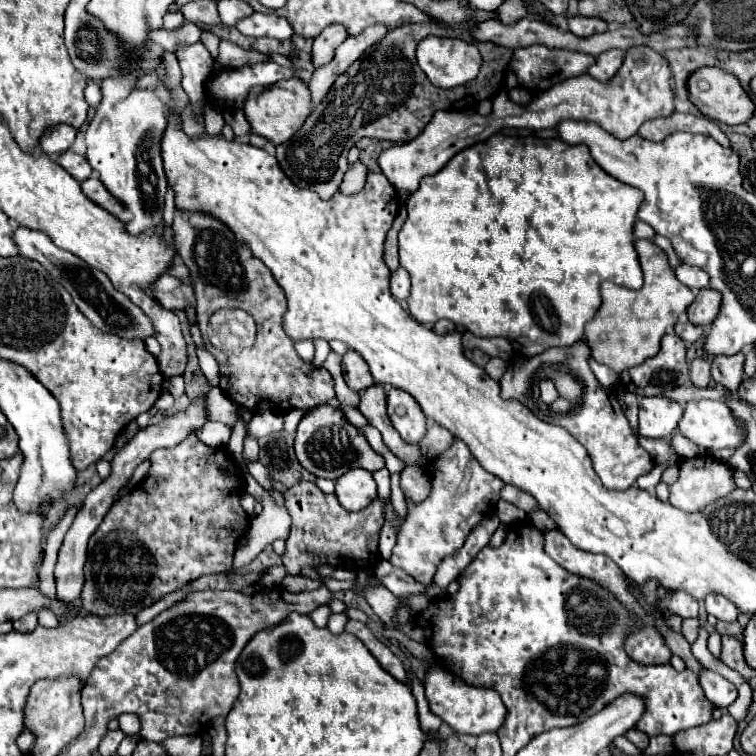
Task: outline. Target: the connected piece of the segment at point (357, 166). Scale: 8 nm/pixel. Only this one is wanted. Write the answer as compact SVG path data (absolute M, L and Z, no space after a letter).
M356 161L354 165L350 165L350 169L346 171L344 181L340 185L340 191L344 191L344 193L360 191L364 181L366 181L366 173L368 173L368 167L362 161Z

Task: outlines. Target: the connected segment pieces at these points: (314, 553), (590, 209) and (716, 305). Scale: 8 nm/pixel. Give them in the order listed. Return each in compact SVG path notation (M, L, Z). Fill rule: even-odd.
M300 481L298 485L284 491L286 509L292 517L290 537L286 539L284 565L288 575L300 575L300 569L310 567L340 567L350 571L370 571L378 563L378 535L384 525L386 501L376 497L362 511L346 511L334 493L324 493L316 483Z
M500 133L492 135L484 143L476 143L458 155L454 155L448 165L438 171L436 175L424 177L420 189L410 195L406 201L408 219L400 229L400 265L410 273L412 289L406 299L410 315L424 325L432 325L438 319L450 319L452 323L464 327L466 331L474 333L476 337L504 337L514 345L514 351L520 355L538 355L550 347L568 347L574 345L584 335L584 325L594 317L602 299L600 299L600 283L604 279L622 285L626 289L640 289L642 287L642 269L634 249L634 223L636 213L642 205L642 191L630 187L604 169L600 169L586 145L568 145L560 139L540 139L536 135L528 137L504 137ZM428 305L434 305L432 319L428 313Z
M702 289L694 303L688 307L688 319L690 323L694 325L700 325L700 327L706 327L710 325L718 313L720 313L720 305L722 305L722 297L718 291L714 289Z

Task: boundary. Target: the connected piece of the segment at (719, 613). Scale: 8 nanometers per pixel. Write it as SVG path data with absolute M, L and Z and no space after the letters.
M708 593L706 601L706 611L722 621L736 621L738 609L734 607L732 601L726 601L726 597L720 597L720 593Z

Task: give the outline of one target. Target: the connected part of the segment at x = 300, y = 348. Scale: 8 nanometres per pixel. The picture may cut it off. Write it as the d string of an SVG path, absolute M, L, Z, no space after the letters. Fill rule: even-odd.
M306 339L294 341L294 349L296 349L304 359L308 359L308 361L314 359L314 345L312 345L312 341L306 341Z

